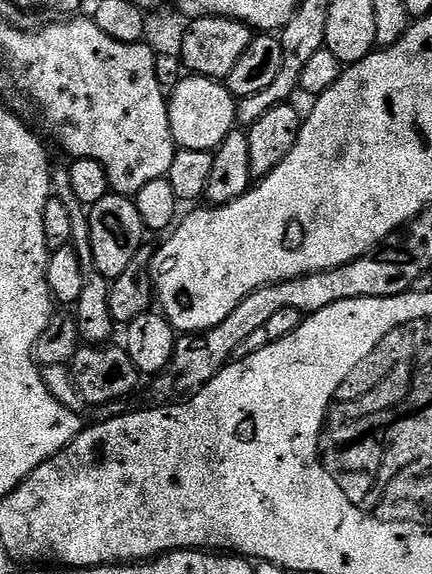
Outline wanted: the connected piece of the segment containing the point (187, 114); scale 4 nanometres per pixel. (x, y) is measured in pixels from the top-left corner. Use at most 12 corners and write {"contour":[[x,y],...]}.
{"contour":[[190,74],[168,92],[173,142],[214,152],[235,129],[224,82]]}

